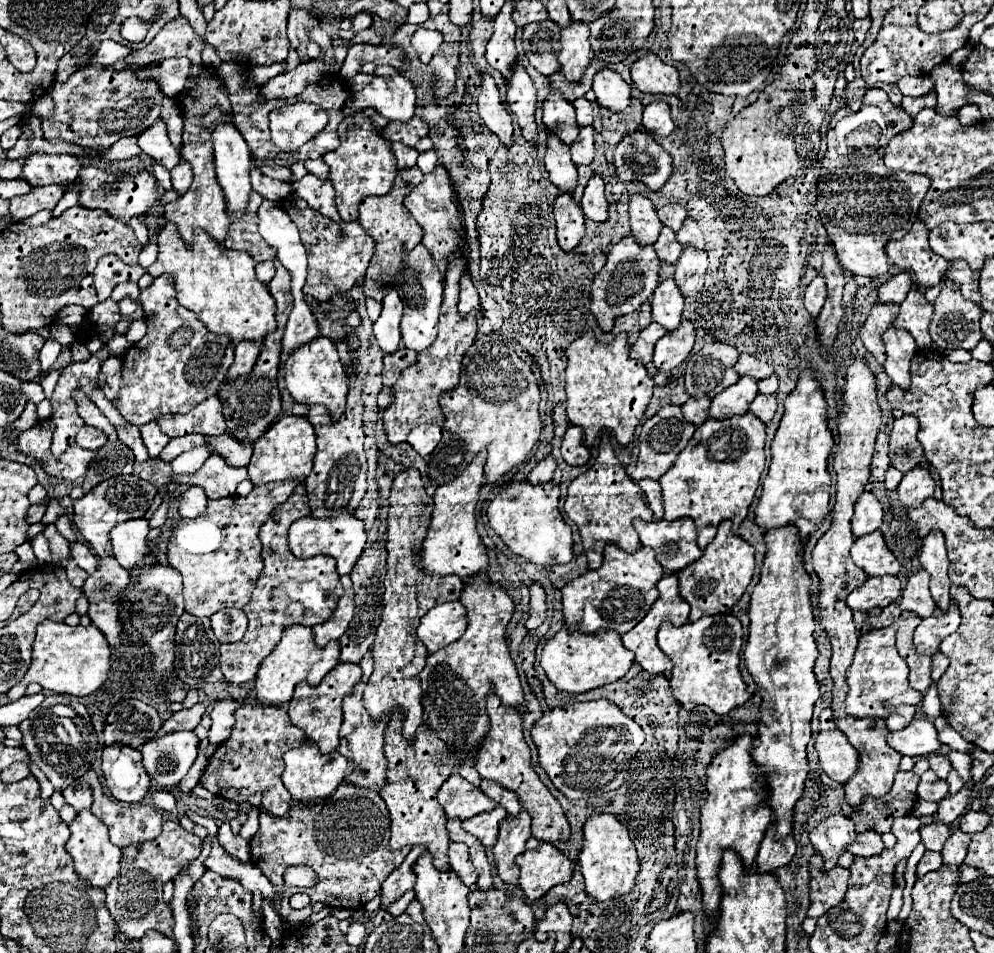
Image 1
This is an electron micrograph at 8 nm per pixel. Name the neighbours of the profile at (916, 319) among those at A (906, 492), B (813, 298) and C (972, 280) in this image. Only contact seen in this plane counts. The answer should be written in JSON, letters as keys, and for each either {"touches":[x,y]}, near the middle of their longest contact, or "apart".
{"A":"apart","B":"apart","C":"apart"}

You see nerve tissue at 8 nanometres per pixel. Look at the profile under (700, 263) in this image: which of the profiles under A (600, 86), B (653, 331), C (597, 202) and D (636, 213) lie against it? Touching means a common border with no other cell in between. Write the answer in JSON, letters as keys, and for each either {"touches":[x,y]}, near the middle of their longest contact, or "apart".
{"A":"apart","B":"apart","C":"apart","D":"apart"}

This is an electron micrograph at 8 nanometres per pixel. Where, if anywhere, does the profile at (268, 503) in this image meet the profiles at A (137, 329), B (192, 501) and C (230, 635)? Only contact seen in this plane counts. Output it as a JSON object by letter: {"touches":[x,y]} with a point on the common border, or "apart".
{"A":"apart","B":{"touches":[197,515]},"C":{"touches":[226,608]}}

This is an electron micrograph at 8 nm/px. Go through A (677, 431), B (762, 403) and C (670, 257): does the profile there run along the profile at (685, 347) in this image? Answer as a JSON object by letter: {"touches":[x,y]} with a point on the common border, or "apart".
{"A":"apart","B":"apart","C":"apart"}

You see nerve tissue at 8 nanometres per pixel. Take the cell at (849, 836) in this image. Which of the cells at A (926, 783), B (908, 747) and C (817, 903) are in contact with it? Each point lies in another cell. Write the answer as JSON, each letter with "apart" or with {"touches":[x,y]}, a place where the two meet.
{"A":"apart","B":"apart","C":{"touches":[823,862]}}

